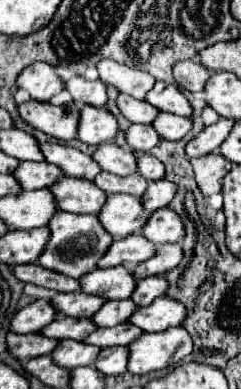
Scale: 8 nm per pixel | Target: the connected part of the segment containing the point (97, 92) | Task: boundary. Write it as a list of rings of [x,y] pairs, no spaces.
[[[73,77],[65,83],[65,89],[71,93],[75,103],[93,105],[97,109],[105,107],[107,93],[105,93],[105,85],[101,81],[87,81],[83,77]]]

